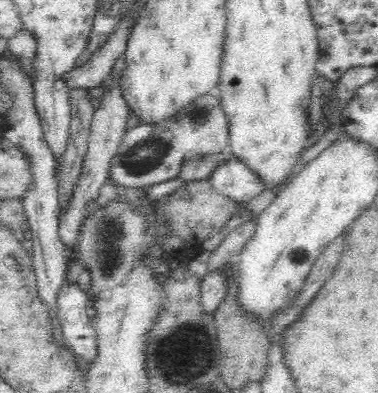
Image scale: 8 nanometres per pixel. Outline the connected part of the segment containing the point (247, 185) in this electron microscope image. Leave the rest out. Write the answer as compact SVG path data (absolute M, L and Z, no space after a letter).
M238 159L218 166L208 179L218 194L240 204L250 202L266 189L266 181Z

